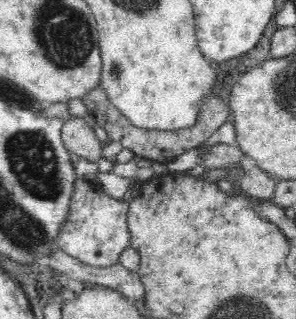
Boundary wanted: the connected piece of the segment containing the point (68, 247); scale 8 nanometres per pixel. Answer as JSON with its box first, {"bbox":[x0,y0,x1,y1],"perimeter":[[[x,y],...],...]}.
{"bbox":[56,179,131,267],"perimeter":[[[76,179],[74,190],[66,222],[62,223],[62,230],[56,239],[57,249],[95,267],[111,267],[119,263],[121,253],[131,246],[127,229],[129,203],[111,198],[87,180]]]}

